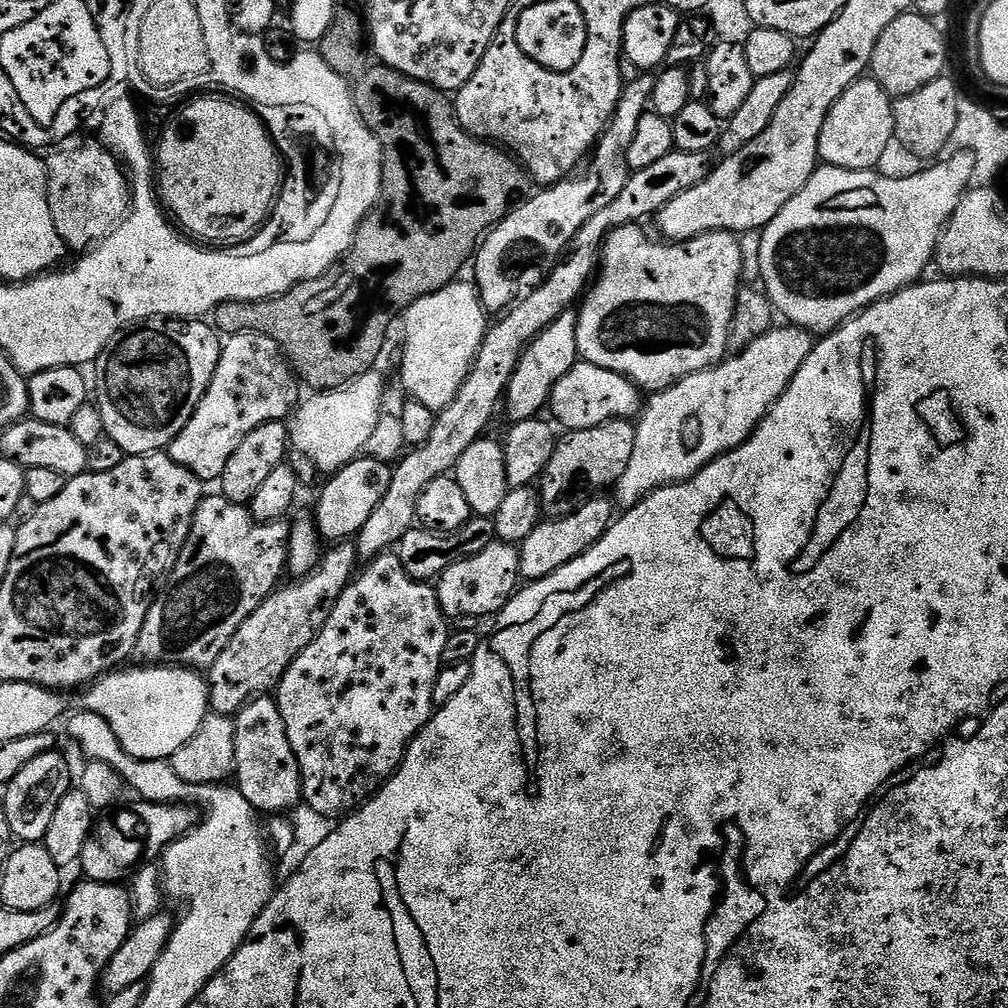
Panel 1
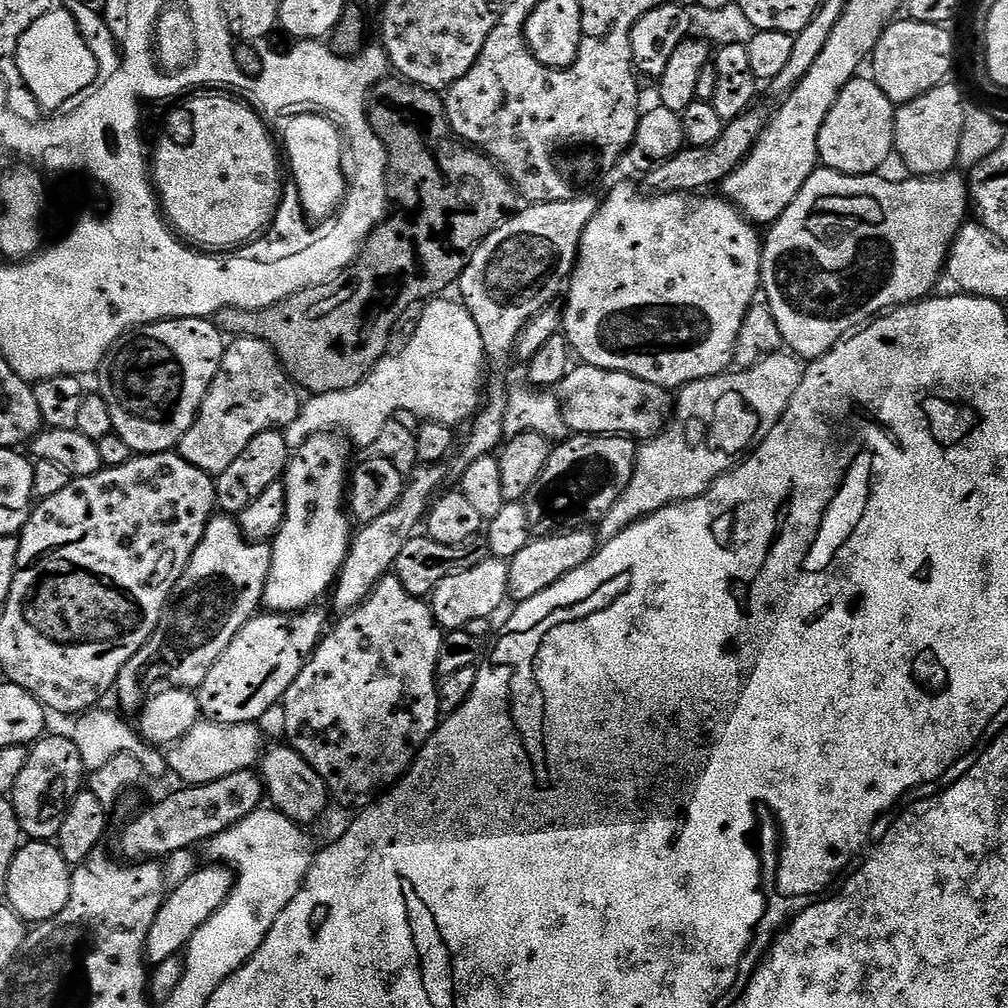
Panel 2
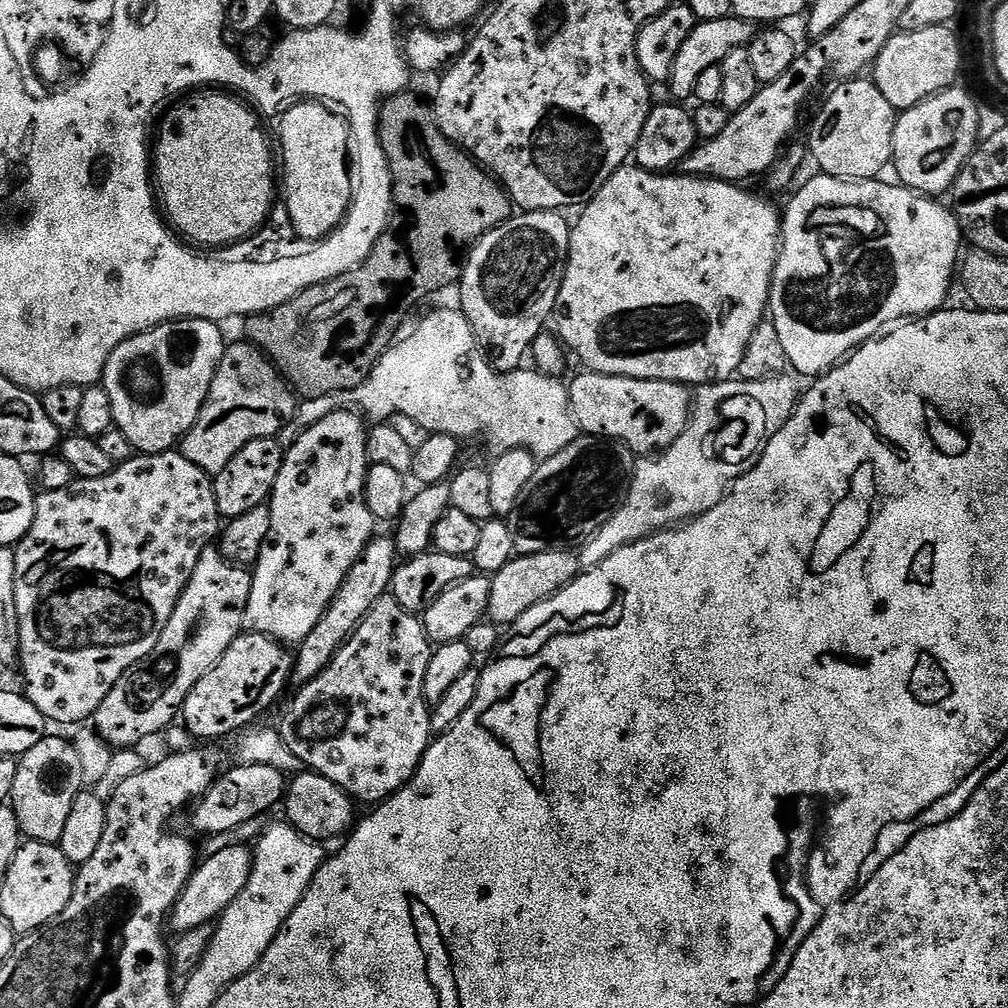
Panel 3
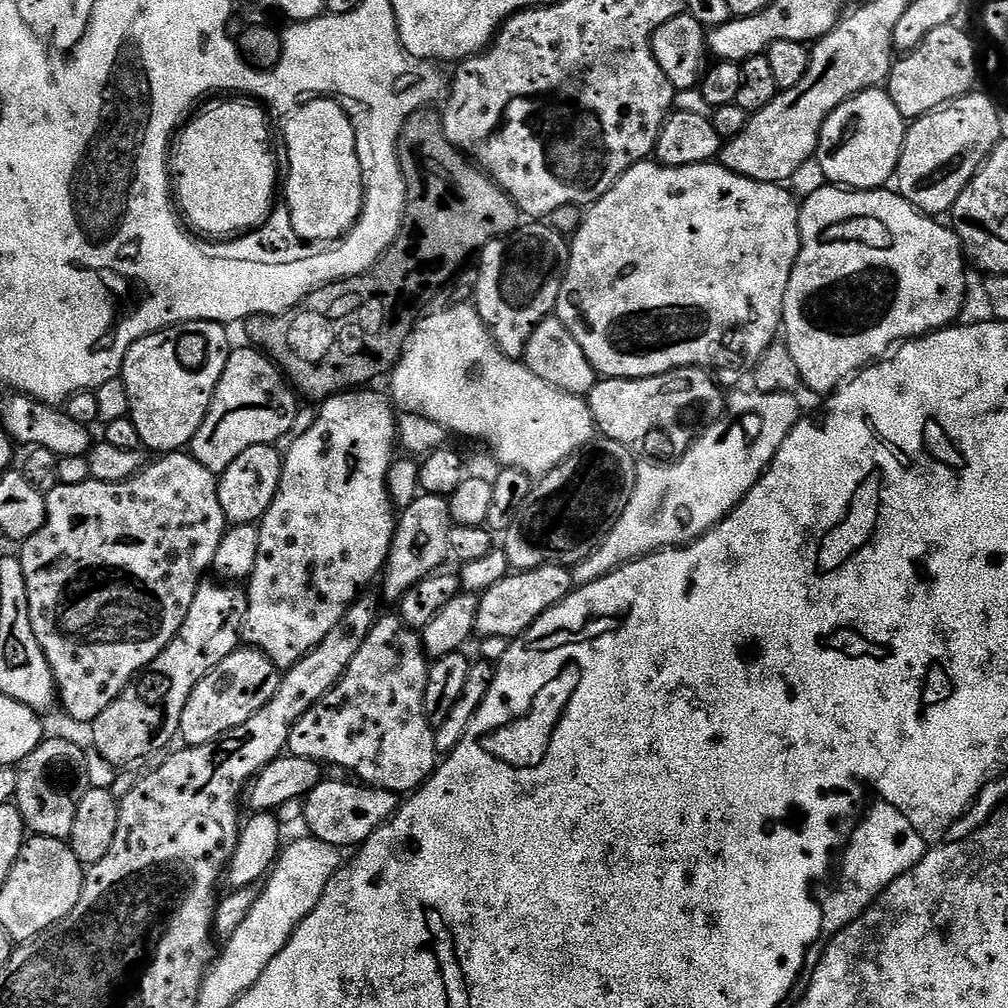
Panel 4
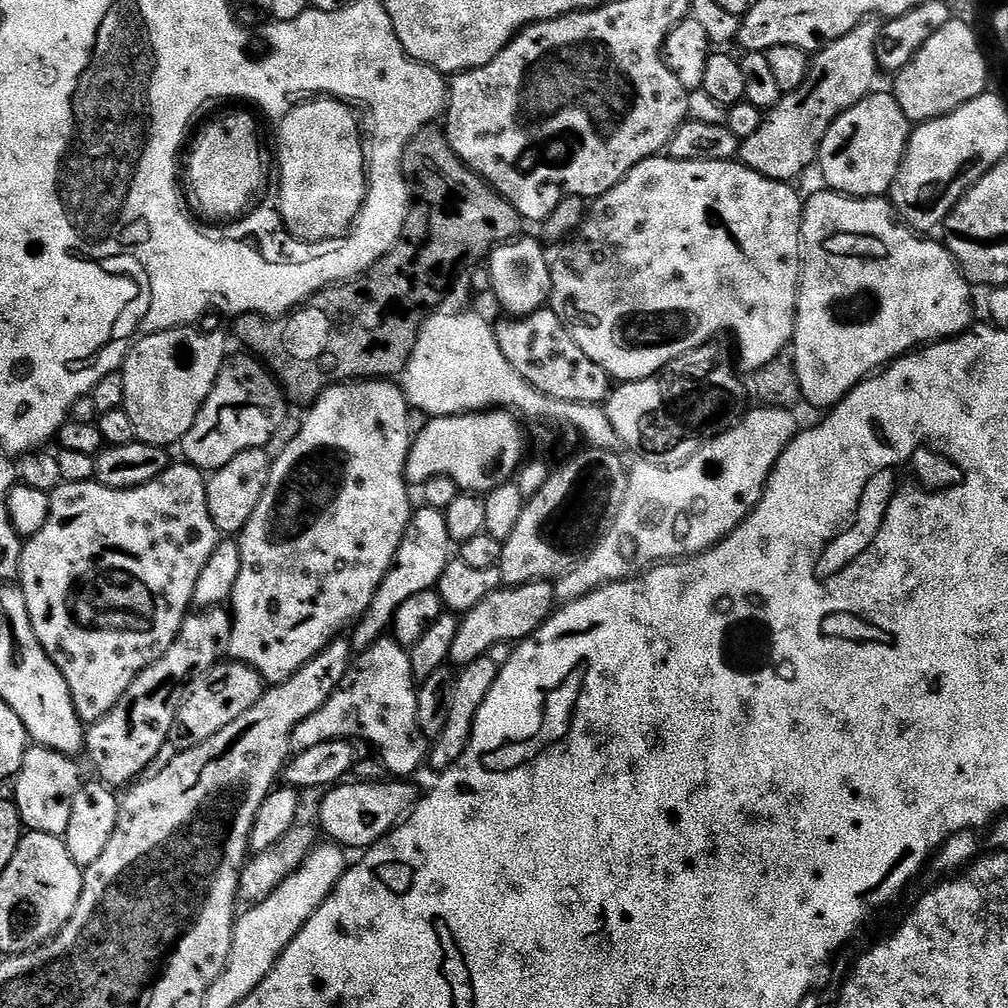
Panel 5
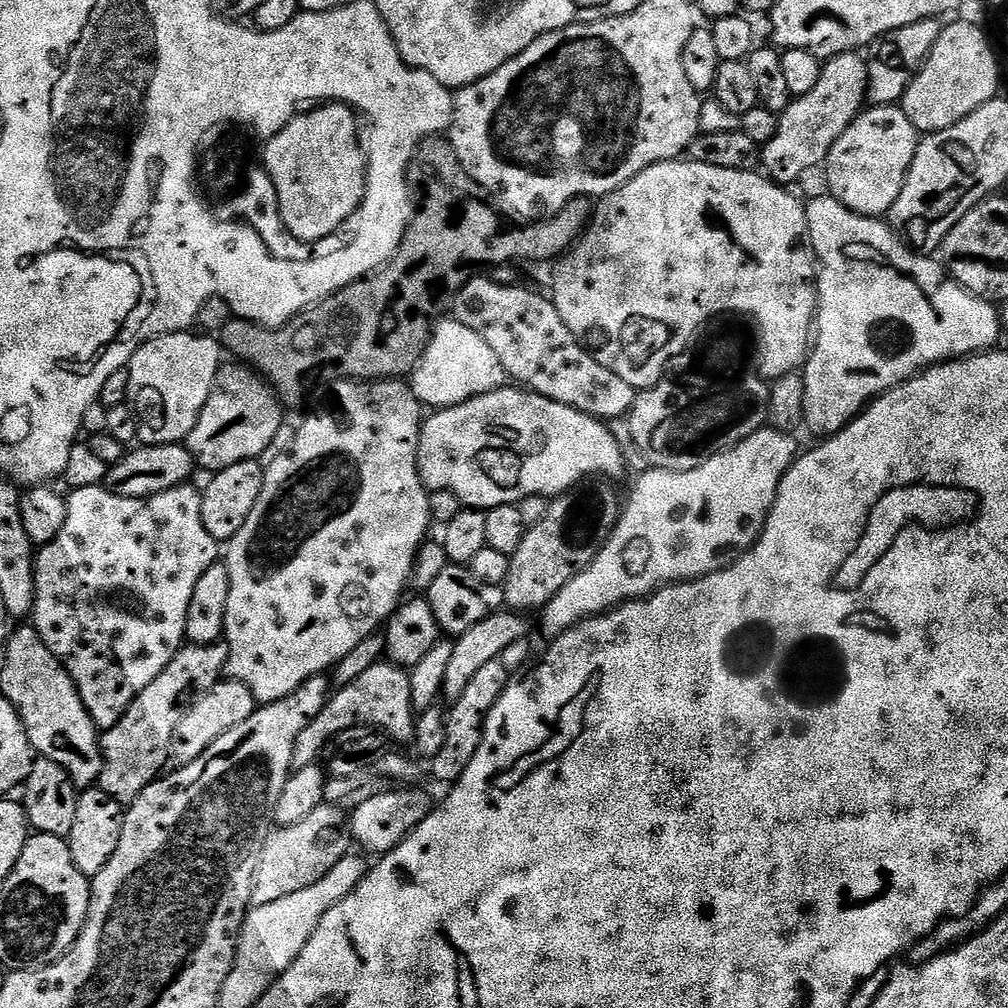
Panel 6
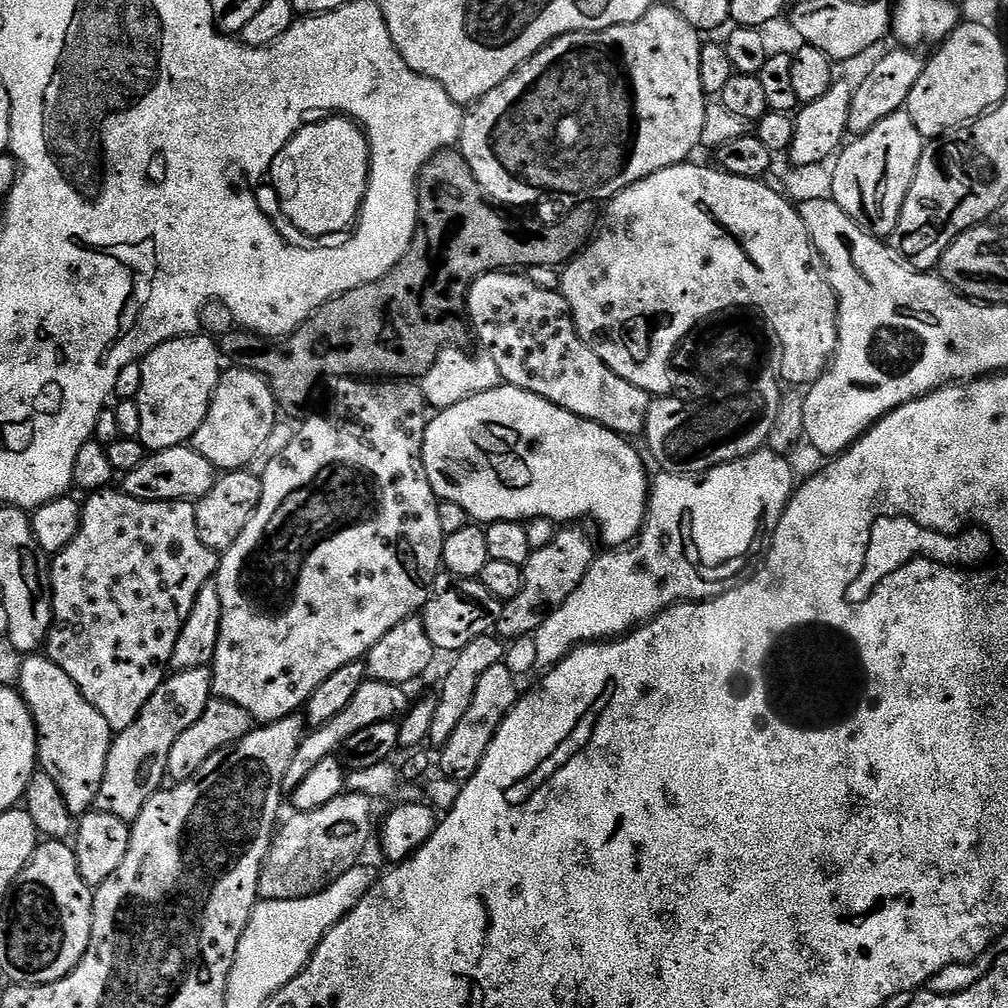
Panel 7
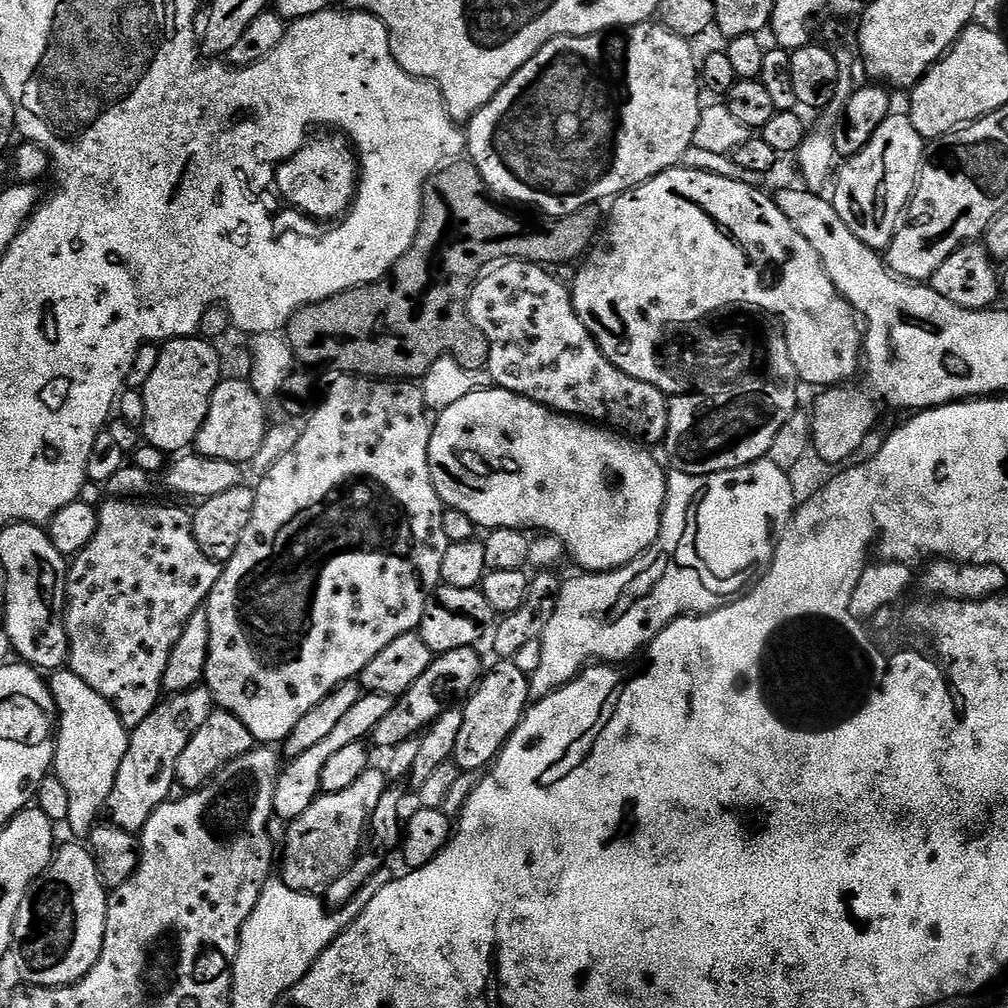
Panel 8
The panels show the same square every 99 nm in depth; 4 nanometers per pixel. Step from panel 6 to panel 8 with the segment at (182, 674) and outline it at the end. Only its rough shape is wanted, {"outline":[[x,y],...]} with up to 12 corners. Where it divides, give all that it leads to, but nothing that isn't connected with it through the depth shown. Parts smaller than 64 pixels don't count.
{"outline":[[207,687],[161,699],[131,729],[106,805],[139,834],[206,722]]}

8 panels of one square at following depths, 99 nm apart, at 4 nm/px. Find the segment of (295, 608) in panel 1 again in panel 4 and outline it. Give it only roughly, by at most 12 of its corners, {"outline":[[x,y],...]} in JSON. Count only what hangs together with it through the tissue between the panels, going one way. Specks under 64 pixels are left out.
{"outline":[[241,646],[190,694],[179,739],[214,742],[250,722],[280,685]]}

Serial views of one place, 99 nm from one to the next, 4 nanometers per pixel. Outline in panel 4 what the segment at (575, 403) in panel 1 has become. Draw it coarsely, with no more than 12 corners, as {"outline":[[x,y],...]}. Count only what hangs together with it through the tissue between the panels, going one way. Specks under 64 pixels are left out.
{"outline":[[703,368],[601,379],[597,433],[671,462],[719,420],[725,393]]}

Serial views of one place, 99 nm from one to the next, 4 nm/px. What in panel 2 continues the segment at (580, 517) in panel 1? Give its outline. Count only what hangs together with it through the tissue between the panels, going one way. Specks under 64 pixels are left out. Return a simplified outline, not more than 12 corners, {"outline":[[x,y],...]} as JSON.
{"outline":[[591,527],[529,539],[508,594],[529,600],[596,553]]}

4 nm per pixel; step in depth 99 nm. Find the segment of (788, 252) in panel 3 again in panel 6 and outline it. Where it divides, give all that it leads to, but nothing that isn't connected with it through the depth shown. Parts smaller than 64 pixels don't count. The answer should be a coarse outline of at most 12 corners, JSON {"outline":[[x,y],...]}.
{"outline":[[807,201],[804,419],[995,349],[997,305],[883,219]]}

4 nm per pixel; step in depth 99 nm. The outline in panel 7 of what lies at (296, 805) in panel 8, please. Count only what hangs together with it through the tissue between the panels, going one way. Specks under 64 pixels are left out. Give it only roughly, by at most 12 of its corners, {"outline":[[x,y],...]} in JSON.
{"outline":[[365,679],[342,714],[313,727],[284,775],[291,794],[350,734],[407,713],[399,684]]}

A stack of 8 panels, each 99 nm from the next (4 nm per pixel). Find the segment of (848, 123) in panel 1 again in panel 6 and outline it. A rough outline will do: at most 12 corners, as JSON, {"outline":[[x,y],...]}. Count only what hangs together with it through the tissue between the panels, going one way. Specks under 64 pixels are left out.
{"outline":[[903,107],[861,111],[830,150],[827,191],[891,213],[914,162]]}

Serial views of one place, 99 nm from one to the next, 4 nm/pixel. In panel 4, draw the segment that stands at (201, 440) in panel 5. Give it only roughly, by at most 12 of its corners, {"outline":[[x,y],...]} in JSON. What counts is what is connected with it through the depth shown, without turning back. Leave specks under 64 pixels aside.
{"outline":[[233,347],[190,445],[206,470],[287,437],[298,396],[251,347]]}

